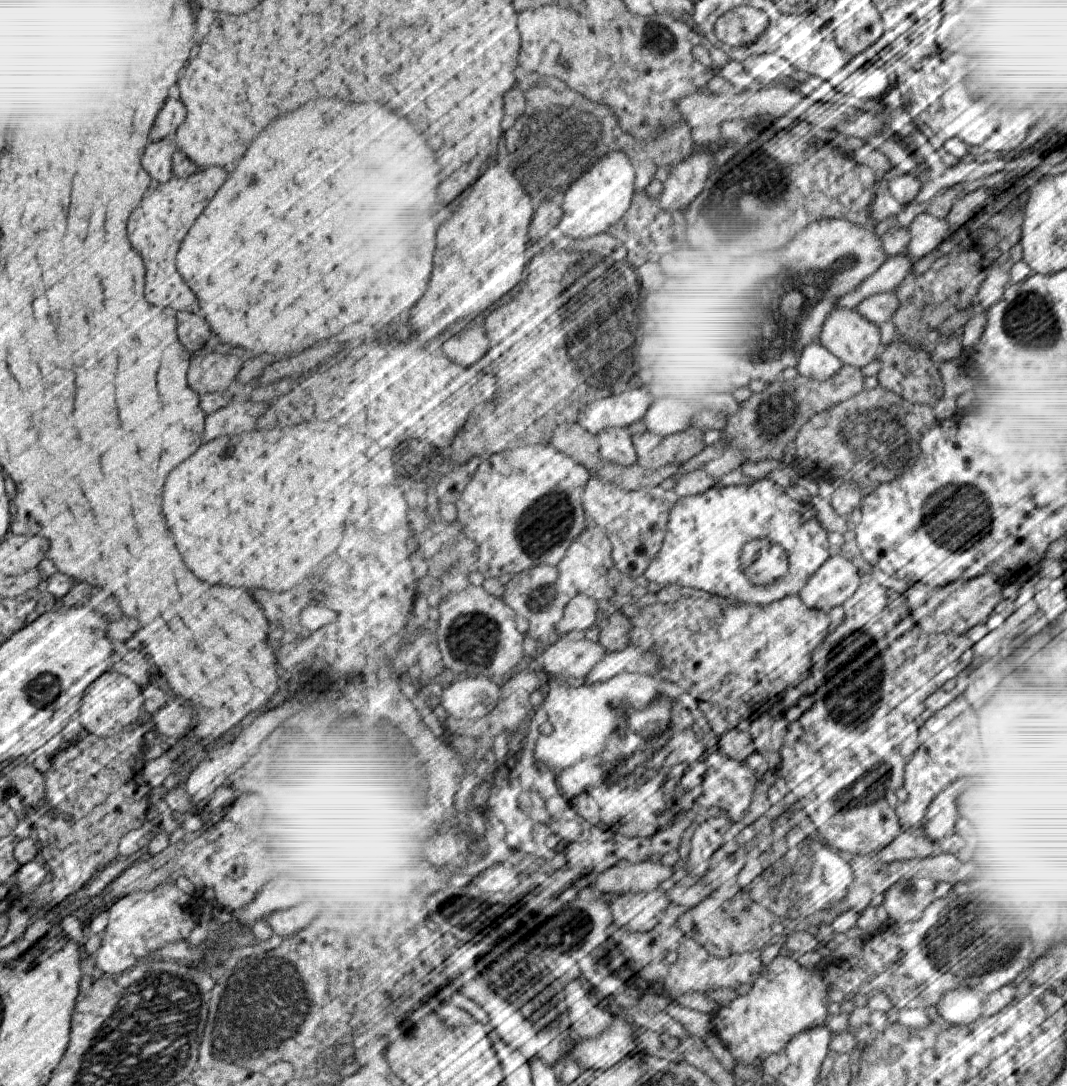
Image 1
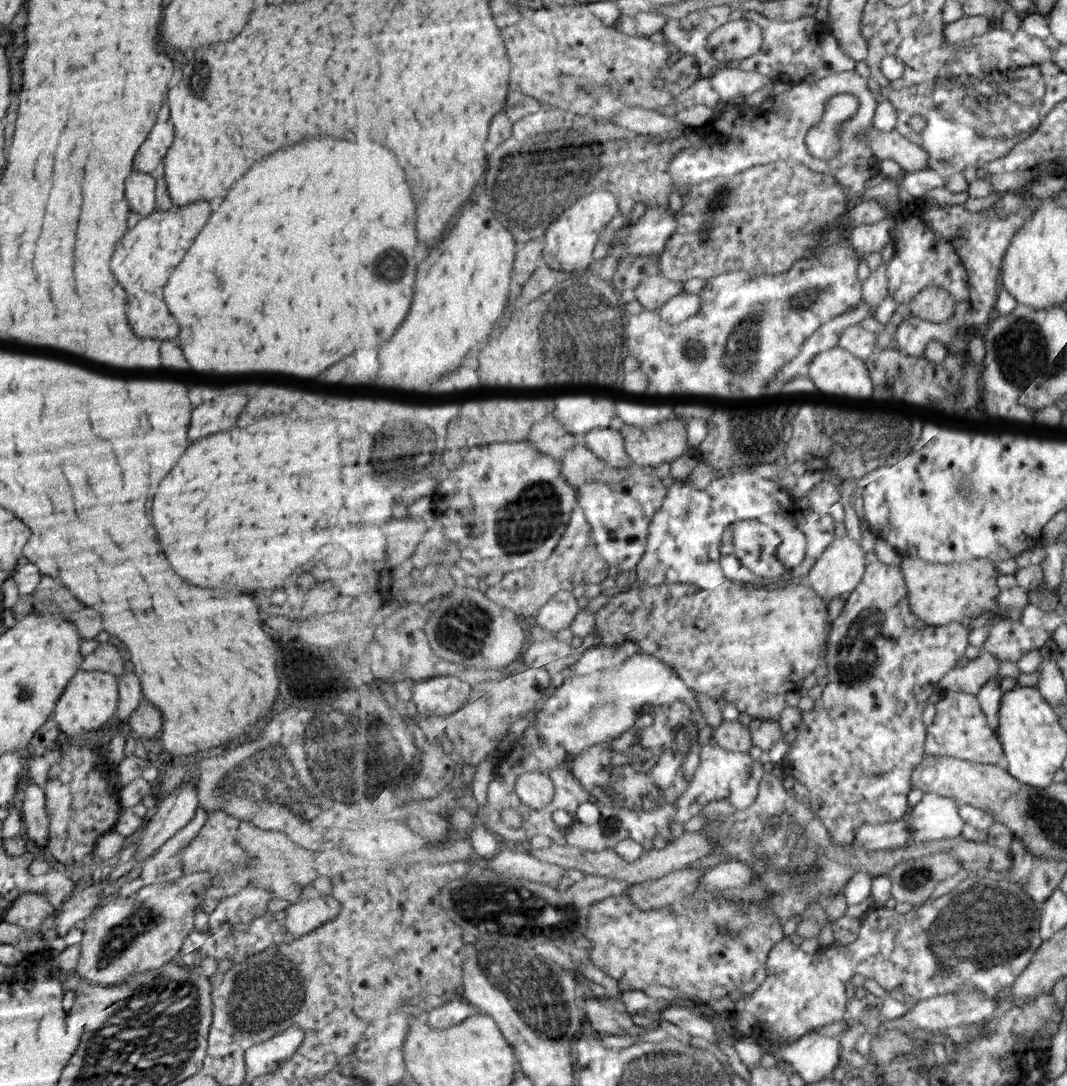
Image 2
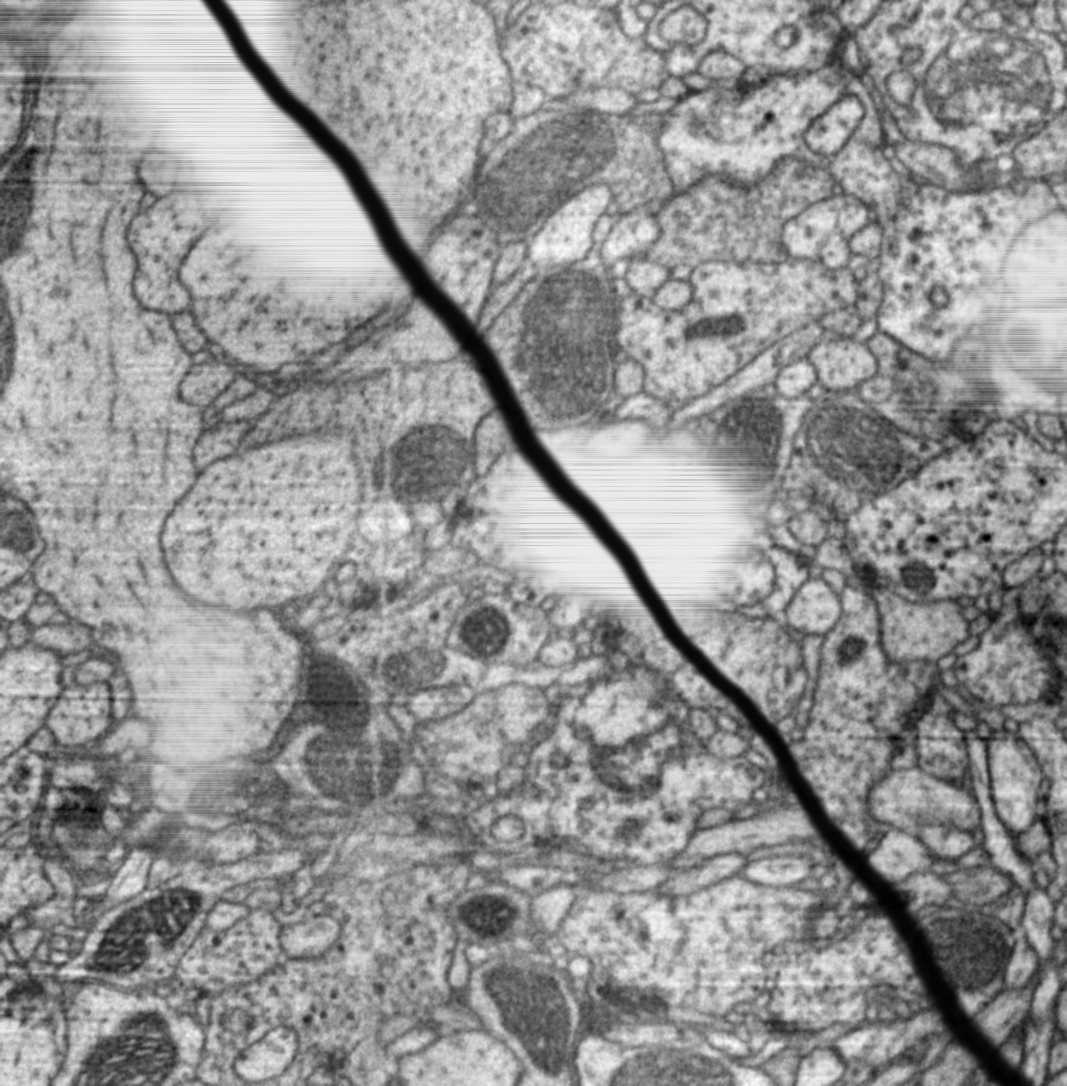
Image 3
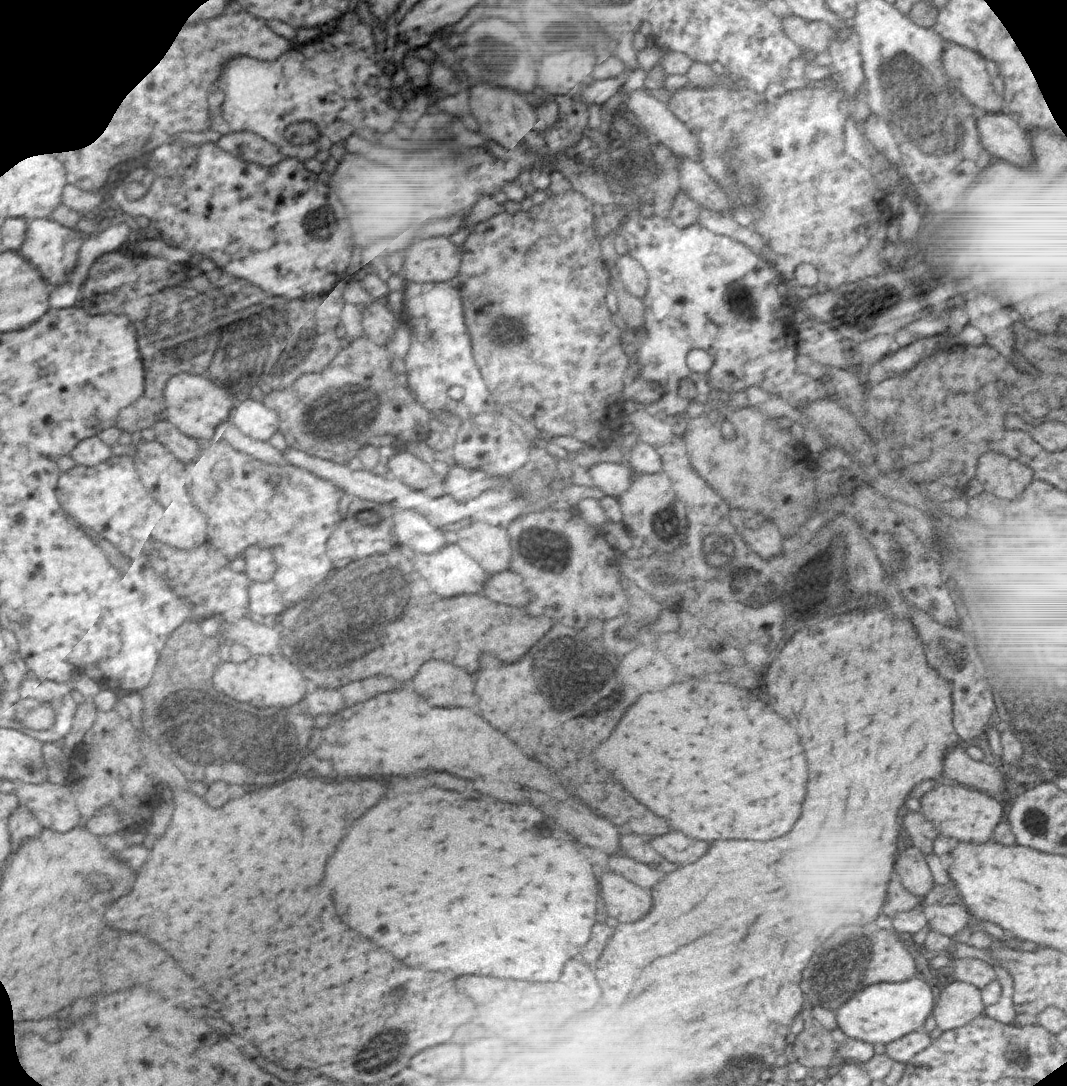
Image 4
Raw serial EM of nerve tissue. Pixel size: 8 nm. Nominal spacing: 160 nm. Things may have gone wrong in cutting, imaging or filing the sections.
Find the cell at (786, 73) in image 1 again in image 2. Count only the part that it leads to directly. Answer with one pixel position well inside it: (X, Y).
(728, 83)

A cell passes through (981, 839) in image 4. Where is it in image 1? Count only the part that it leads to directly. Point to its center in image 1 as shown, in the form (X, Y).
(113, 702)

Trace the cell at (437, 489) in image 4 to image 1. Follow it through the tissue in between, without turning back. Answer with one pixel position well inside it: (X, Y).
(654, 452)

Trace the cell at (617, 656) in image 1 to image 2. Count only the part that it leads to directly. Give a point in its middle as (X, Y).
(599, 658)

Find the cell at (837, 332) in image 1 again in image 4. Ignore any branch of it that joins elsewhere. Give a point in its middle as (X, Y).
(195, 403)

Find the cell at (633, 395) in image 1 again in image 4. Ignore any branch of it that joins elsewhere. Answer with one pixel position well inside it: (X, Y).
(449, 569)

